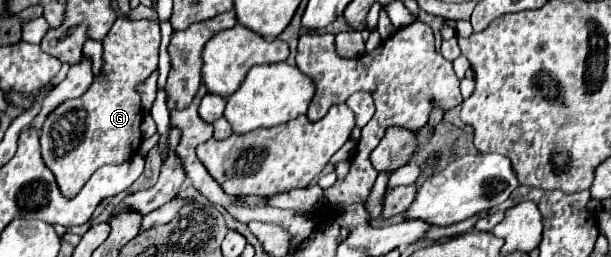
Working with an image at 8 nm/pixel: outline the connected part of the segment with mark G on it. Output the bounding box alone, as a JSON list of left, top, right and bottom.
[40,18,160,196]

